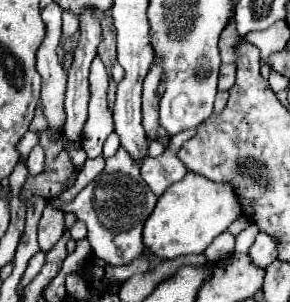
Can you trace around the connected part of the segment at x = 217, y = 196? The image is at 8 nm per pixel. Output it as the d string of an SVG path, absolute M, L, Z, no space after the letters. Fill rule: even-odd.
M194 173L170 185L160 197L152 215L144 223L144 245L160 259L174 259L178 255L204 253L206 247L224 233L242 213L238 213L238 197L226 183L206 181Z

